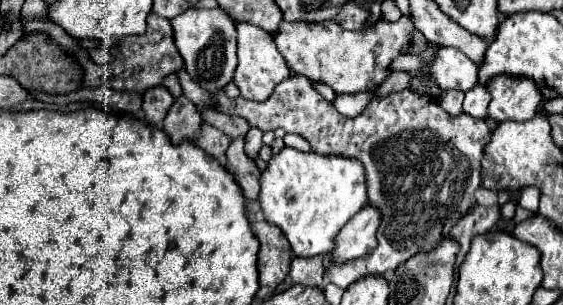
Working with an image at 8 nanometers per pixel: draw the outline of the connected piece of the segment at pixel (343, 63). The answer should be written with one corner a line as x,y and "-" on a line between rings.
406,16
394,23
380,20
374,26
359,32
342,30
342,26
338,26
334,20
298,20
280,22
278,32
274,34
274,42
292,72
306,76
312,82
324,82
336,94
356,94
384,82
392,74
388,70
388,64
396,56
412,55
409,38
413,29
413,22

